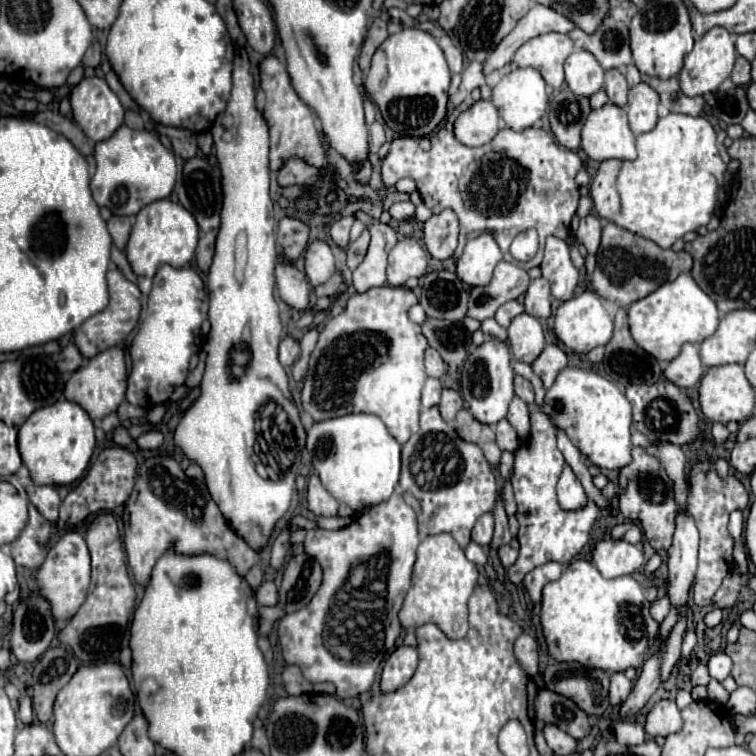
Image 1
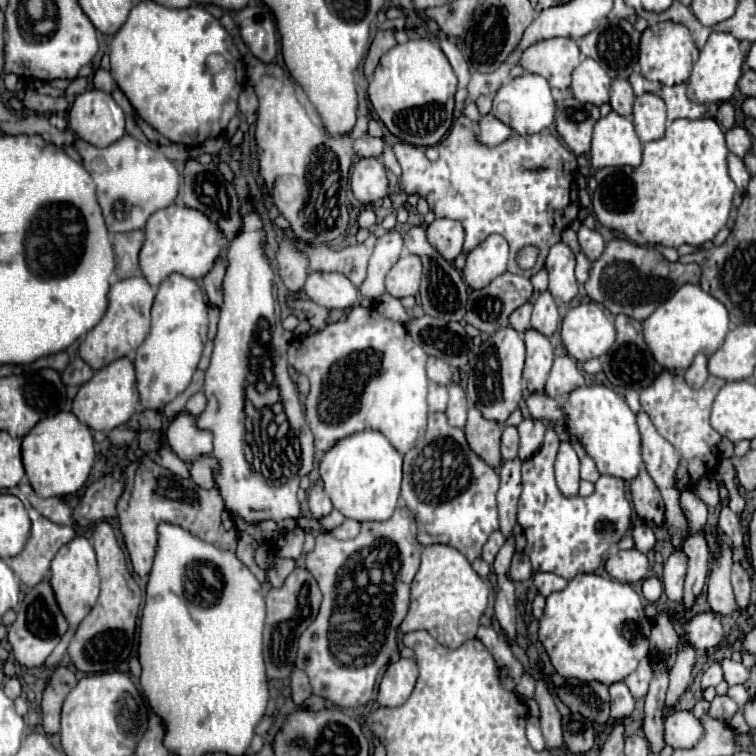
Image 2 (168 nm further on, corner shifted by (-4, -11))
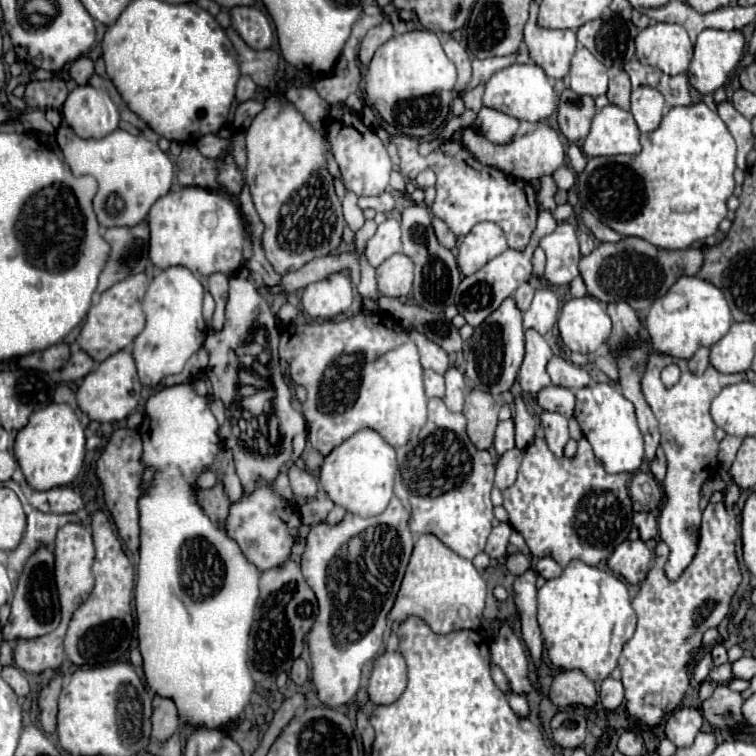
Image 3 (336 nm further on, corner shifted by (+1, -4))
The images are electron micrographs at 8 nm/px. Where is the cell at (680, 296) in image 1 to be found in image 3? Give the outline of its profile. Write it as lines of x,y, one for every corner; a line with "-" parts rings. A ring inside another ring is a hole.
680,277
668,289
668,295
670,293
678,301
678,305
670,309
668,297
660,297
654,301
648,313
648,319
646,319
650,341
656,351
668,353
678,359
690,359
698,351
698,347
702,345
712,347
730,329
732,315
730,315
728,303
722,291
716,285
712,285
710,281
704,281
700,277

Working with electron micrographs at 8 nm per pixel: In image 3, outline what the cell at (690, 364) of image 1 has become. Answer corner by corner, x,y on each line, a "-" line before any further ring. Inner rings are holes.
700,347
700,349
696,351
696,355
694,355
694,357
688,361
688,367
690,367
690,371
692,371
694,375
700,375
700,373
704,373
704,371
706,371
706,367
710,365
708,357
710,357
710,349
708,349
708,347

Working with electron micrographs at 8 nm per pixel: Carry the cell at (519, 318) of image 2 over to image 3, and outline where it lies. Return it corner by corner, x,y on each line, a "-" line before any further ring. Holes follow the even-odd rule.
530,283
520,285
520,287
516,289
516,293
514,293
514,299
516,299
516,303
518,303
518,307
520,307
522,311
526,311
526,309
530,307
532,297
534,297
534,287
532,287

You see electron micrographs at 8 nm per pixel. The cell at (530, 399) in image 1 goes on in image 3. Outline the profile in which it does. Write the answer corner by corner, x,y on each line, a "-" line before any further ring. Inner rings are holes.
550,385
538,393
538,405
546,411
556,411
564,417
572,417
572,413
574,413
574,391

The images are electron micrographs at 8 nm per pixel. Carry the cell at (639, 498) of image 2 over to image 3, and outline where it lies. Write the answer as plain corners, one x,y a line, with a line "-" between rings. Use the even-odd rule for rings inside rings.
636,473
630,483
630,497
634,511
652,511
660,505
664,489
652,473

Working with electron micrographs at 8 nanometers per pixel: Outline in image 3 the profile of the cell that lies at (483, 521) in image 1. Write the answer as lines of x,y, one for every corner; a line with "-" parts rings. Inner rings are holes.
500,523
498,527
492,529
490,537
488,537
488,543
486,543
486,553
494,559
498,557
504,557
506,555
506,547
508,547
508,537
512,533
512,527
508,523

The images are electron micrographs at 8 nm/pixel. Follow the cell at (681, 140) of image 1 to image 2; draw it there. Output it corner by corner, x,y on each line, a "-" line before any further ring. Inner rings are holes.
711,118
701,120
675,120
667,126
661,140
641,142
641,164
637,168
601,168
595,174
597,190
593,192
591,206
595,218
609,230
625,234
635,244
661,244
679,248
683,244
701,246
711,242
729,218
736,192
733,180
727,174
727,144
725,134

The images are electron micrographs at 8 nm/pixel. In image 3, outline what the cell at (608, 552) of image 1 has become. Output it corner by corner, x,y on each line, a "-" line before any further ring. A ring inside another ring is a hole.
624,541
608,559
608,567
616,575
622,575
630,585
640,585
646,579
650,565
652,553
644,545
644,541

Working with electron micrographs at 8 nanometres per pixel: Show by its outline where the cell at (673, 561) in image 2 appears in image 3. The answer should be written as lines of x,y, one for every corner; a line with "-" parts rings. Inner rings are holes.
652,353
648,359
648,369
642,381
642,391
660,423
660,433
662,433
660,445
668,461
668,471
664,479
666,503
658,517
658,529
660,529
660,539
668,543
670,547
670,557
664,569
668,577
672,579
680,577
680,573
684,571
684,565
692,561
692,553
696,553
698,537
692,531
700,529
700,519
702,519
702,511
698,505
700,489
704,481
710,477
710,473
714,473
714,467
718,465
718,459
716,459
718,441
714,439
716,425
710,417
710,403
726,385
740,383
744,379
746,379
746,373
724,375
716,371
714,367
708,367
702,375
692,375
684,359
676,359
664,353
-
670,363
676,363
680,367
682,377
672,389
666,389
660,381
660,371

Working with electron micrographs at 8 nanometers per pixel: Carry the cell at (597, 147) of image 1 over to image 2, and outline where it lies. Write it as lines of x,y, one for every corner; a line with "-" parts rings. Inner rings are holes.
615,112
601,118
593,130
591,166
639,166
641,142
633,130
633,122

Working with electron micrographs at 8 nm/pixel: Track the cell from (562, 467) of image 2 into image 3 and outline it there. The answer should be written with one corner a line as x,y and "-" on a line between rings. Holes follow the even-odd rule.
542,411
540,415
540,423
544,427
546,433
546,441
548,447
554,455
562,457
562,449
568,443
568,419
560,413
550,413
550,411

